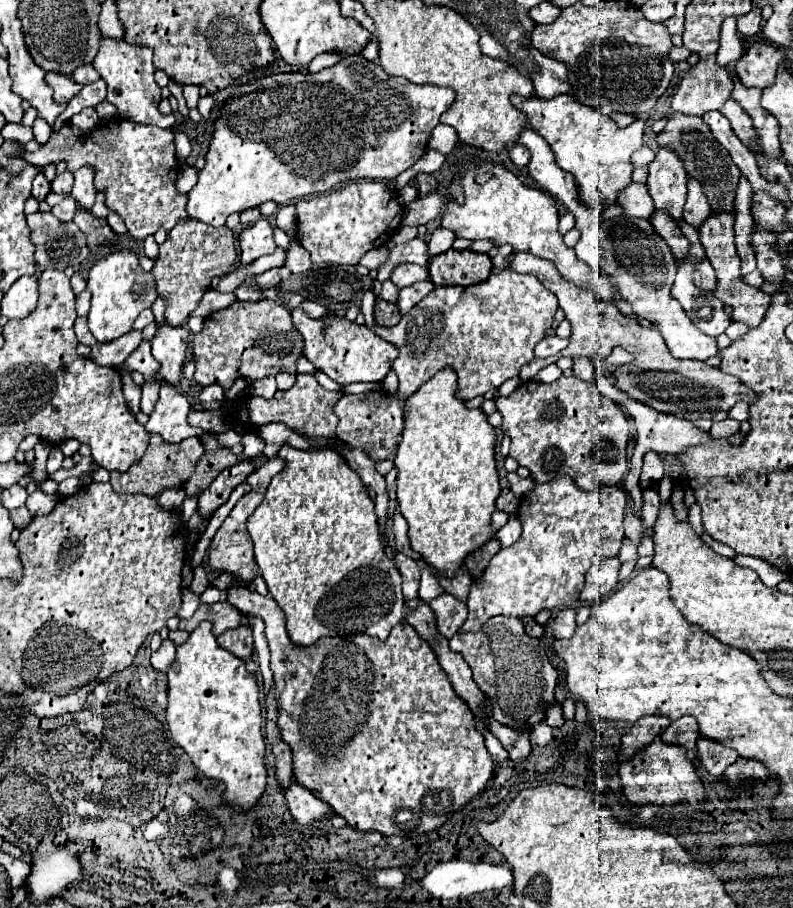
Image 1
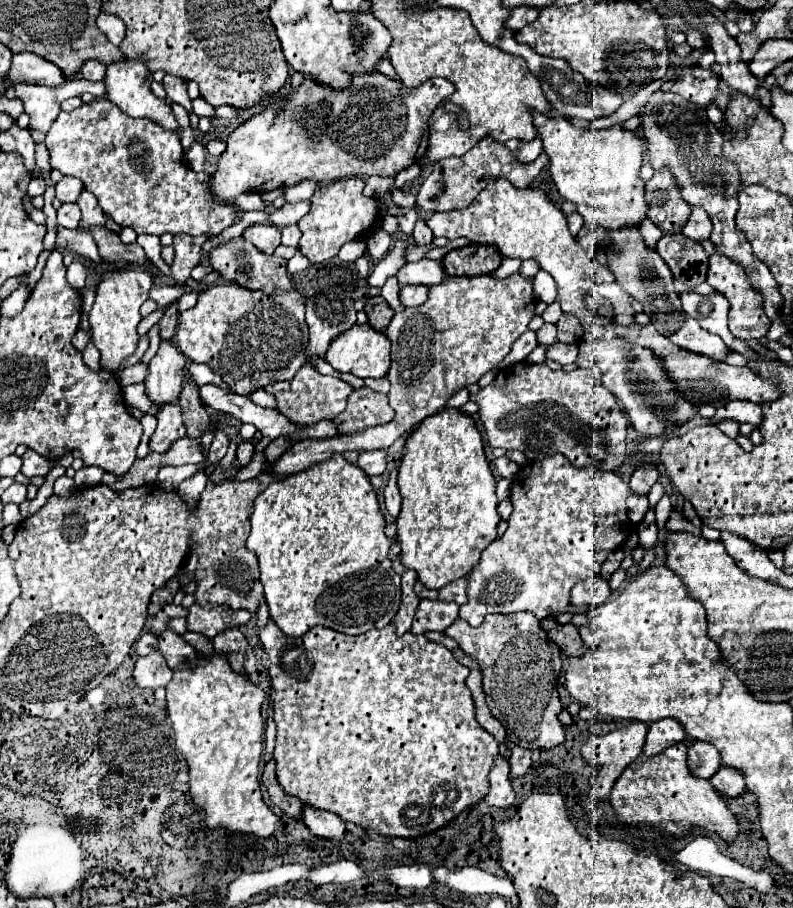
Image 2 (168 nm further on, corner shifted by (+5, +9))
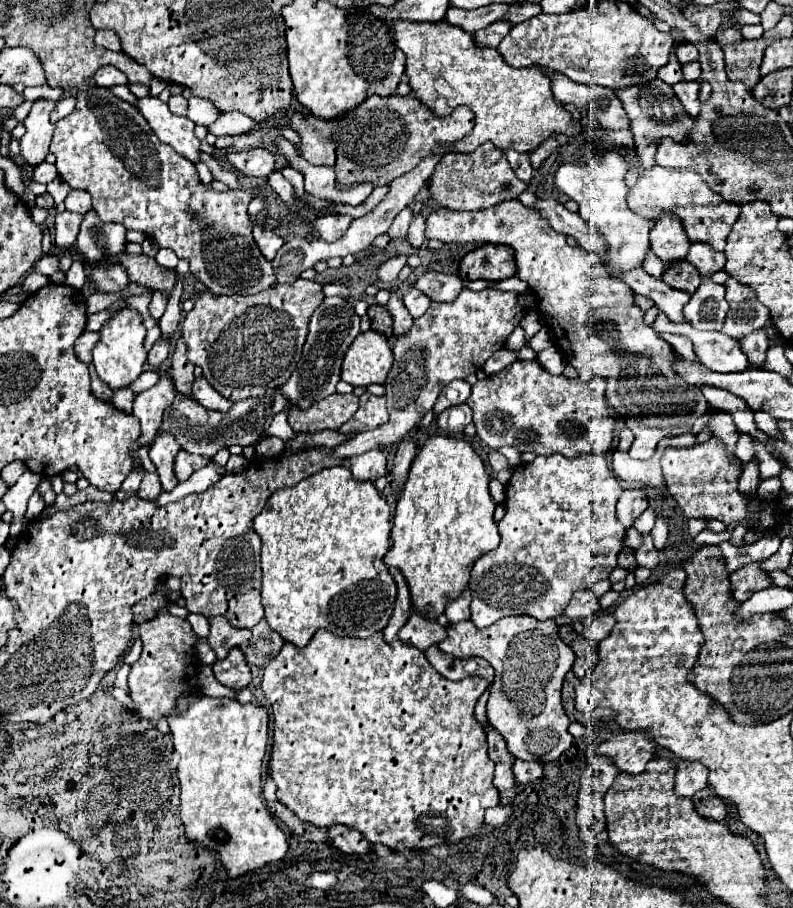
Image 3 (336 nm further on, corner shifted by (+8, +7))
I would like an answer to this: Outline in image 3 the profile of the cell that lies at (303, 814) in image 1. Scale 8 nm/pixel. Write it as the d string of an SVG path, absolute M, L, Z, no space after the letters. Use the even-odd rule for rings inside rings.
M329 826L327 836L329 844L347 854L365 854L371 850L371 842L367 842L359 830L351 830L347 826Z

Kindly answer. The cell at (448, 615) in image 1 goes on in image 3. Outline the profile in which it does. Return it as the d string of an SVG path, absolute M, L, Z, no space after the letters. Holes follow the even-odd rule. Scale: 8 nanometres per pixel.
M413 612L397 636L401 642L413 644L419 650L427 650L431 644L439 644L443 638L447 638L447 628L421 612Z

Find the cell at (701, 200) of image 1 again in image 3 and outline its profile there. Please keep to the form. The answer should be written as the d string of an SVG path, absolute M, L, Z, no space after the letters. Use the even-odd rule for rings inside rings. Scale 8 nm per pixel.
M691 242L687 260L701 272L701 276L723 270L723 266L725 266L725 254L711 250L711 246L707 246L707 242Z

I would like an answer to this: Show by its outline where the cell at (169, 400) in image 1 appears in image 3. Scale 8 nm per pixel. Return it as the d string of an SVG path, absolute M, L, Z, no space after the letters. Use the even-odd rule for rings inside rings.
M159 432L155 442L151 442L149 446L149 458L157 466L163 490L173 490L177 486L177 478L173 474L173 458L179 450L179 442L175 442L175 436L167 432Z

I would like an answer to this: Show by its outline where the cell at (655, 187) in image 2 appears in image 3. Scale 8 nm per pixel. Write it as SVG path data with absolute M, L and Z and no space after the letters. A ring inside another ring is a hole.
M663 214L663 218L657 218L649 236L653 252L663 260L665 266L687 256L687 236L683 234L683 226L679 226L679 220L671 218L671 214Z

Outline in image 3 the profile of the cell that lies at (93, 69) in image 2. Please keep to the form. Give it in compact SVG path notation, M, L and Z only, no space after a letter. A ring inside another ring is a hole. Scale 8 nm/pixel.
M101 66L97 70L97 74L93 76L97 86L115 86L115 84L127 84L127 76L123 72L119 72L115 66Z

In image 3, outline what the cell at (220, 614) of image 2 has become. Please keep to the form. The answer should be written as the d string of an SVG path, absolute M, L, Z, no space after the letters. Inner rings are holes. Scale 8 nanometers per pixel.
M211 616L209 618L209 636L207 644L213 648L217 658L225 658L227 652L233 646L243 646L251 638L249 628L235 628L229 622L225 622L223 616Z

